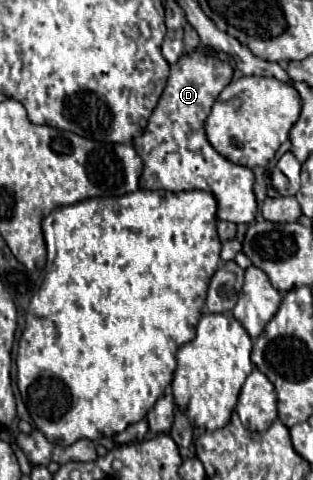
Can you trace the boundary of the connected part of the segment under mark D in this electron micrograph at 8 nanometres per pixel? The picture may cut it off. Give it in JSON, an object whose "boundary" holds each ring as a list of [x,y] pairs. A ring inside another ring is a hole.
{"boundary":[[[200,51],[184,53],[178,63],[172,65],[168,85],[158,101],[158,107],[154,109],[150,123],[146,127],[146,133],[142,137],[134,139],[134,149],[144,161],[144,171],[140,177],[140,189],[166,189],[166,191],[192,191],[202,189],[214,193],[218,201],[218,219],[230,221],[230,223],[252,223],[256,217],[258,205],[254,197],[254,173],[248,167],[236,165],[222,157],[206,139],[202,123],[208,117],[216,97],[222,93],[222,89],[232,81],[232,67],[230,63],[224,63],[216,57],[206,57]]]}

